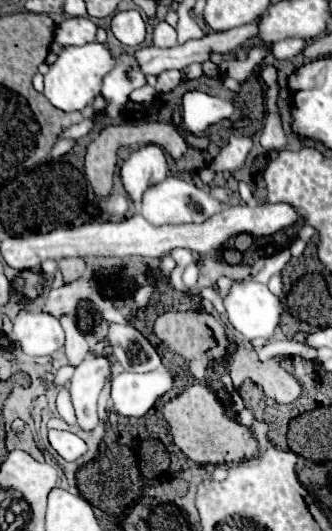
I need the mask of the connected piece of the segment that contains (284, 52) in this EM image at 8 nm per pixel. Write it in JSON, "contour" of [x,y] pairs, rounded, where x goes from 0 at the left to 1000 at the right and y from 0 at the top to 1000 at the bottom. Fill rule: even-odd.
{"contour":[[[858,73],[858,77],[816,85],[810,100],[822,100],[822,107],[834,107],[834,111],[877,111],[895,100],[907,100],[919,85],[925,85],[925,77],[913,77],[913,73]]]}

